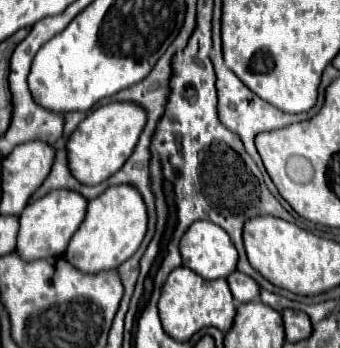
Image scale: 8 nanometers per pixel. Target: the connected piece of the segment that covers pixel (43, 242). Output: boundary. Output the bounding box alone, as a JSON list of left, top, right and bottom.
[16,188,88,260]

